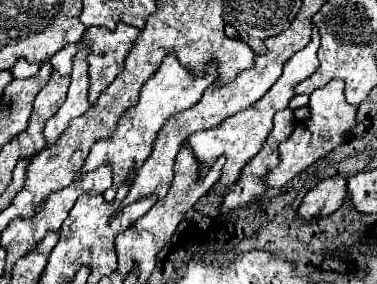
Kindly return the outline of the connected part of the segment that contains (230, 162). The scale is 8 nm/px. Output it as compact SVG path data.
M314 29L312 31L312 41L304 49L300 49L298 53L294 53L290 57L290 61L286 63L286 67L282 71L282 77L274 83L274 87L270 87L270 91L260 101L256 101L248 109L244 109L244 111L240 111L240 113L224 119L218 127L212 127L212 129L206 129L206 131L200 131L200 133L196 131L196 133L192 133L188 137L188 145L192 147L196 159L202 163L202 167L210 167L220 155L226 155L226 165L222 169L222 177L214 185L214 189L222 197L228 193L228 187L238 181L242 167L262 149L264 139L272 131L272 117L274 117L274 113L286 109L288 103L290 103L290 99L296 95L296 91L294 91L296 85L302 83L304 79L308 79L314 69L318 69L318 57L316 57L318 47L320 47L320 35L318 35L318 29Z

